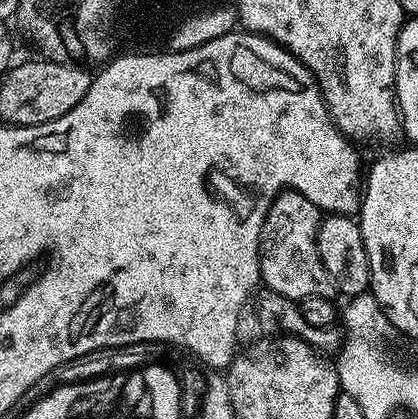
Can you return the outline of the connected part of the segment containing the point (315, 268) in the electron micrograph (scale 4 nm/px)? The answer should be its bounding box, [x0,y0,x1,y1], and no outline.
[260,191,337,301]

